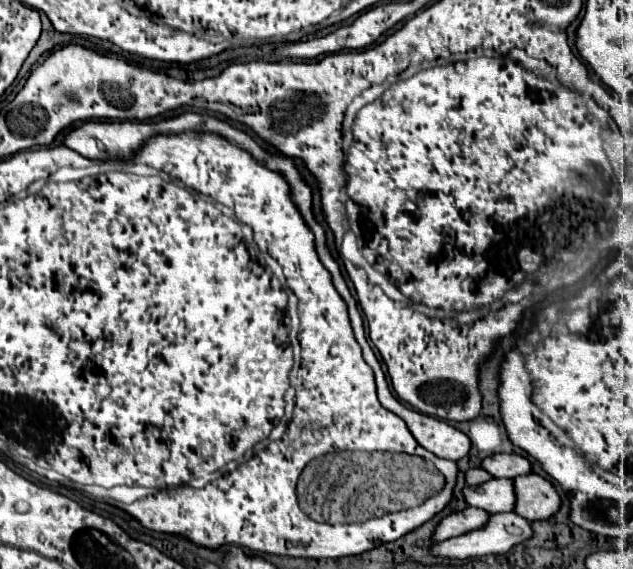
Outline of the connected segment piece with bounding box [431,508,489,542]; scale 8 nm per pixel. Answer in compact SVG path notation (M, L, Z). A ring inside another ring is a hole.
M465 508L461 512L453 512L453 514L445 516L435 526L435 532L433 532L431 540L441 542L441 540L447 540L447 538L453 538L453 536L461 536L465 532L477 530L483 524L487 524L487 518L489 518L489 514L479 510L479 508Z

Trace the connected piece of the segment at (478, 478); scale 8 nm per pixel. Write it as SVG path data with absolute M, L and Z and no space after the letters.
M471 468L471 470L467 470L465 472L465 482L469 484L469 486L477 486L477 484L483 484L483 482L487 482L491 476L483 470L483 468Z

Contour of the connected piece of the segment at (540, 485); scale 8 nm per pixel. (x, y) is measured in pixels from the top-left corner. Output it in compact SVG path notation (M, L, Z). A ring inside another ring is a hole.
M527 474L527 476L517 476L513 484L517 498L515 514L527 518L529 522L545 520L559 510L561 500L549 480L537 474Z

